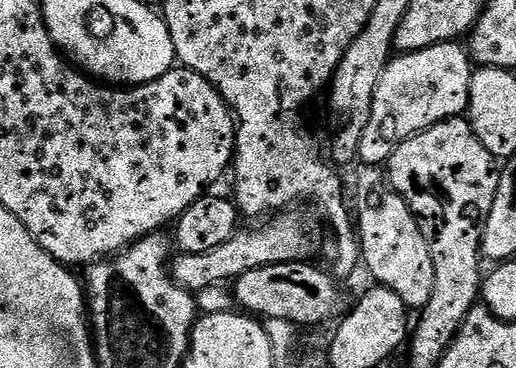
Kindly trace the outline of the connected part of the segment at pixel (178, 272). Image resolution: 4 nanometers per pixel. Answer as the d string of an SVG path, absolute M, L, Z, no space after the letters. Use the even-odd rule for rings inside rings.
M282 211L270 216L258 229L242 228L223 247L215 247L215 251L206 253L181 253L171 261L171 276L176 285L189 290L196 295L203 291L203 287L229 283L247 271L255 271L255 267L267 267L275 263L288 261L305 261L317 245L313 242L313 225L297 211Z

